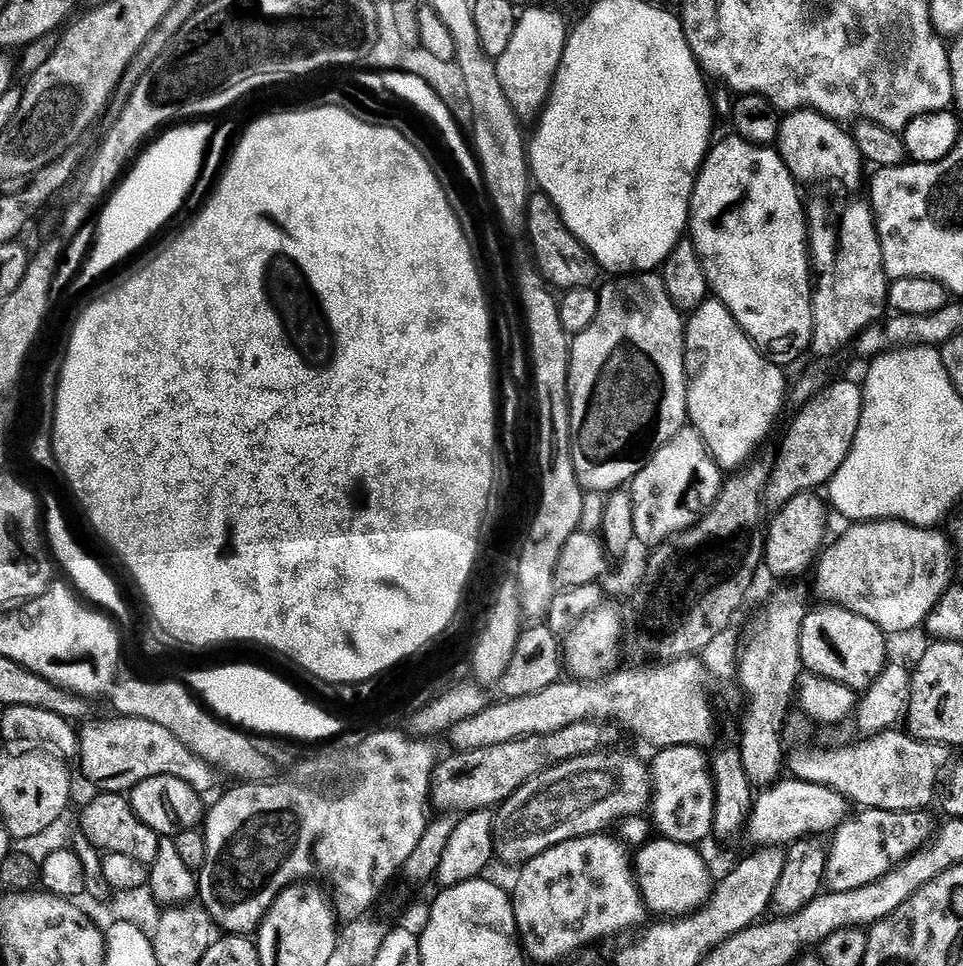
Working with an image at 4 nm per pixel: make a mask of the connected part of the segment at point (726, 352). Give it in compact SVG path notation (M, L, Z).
M707 298L700 302L697 308L692 309L687 317L684 326L684 369L688 375L688 420L691 427L695 428L696 433L704 439L704 445L708 447L708 452L712 455L717 466L722 470L740 470L745 467L753 459L752 455L756 452L756 447L767 438L772 432L772 427L776 424L776 419L780 416L780 411L784 408L784 395L789 395L790 386L784 382L785 369L781 365L775 364L765 353L761 352L752 339L745 334L738 326L738 322L734 318L734 314L730 314L730 310L726 310L726 306L721 300L715 298Z

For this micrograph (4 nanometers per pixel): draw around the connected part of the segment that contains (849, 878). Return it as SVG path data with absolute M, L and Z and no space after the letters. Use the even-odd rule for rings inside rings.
M870 808L849 815L844 823L831 833L832 845L826 848L827 864L823 883L833 892L850 891L866 886L872 880L894 868L897 862L905 861L911 854L925 847L933 835L934 824L927 811L887 812Z

